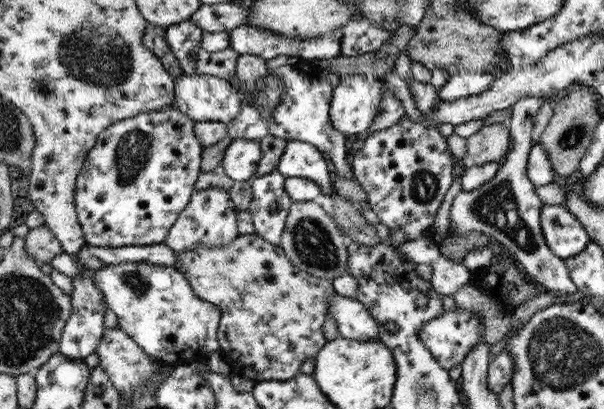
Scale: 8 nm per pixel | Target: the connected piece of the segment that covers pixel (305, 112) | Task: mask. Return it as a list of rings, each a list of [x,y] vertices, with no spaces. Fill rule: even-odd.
[[[280,55],[267,60],[268,71],[281,77],[285,93],[281,103],[269,114],[269,135],[285,142],[298,141],[314,145],[325,155],[329,155],[337,168],[339,178],[355,180],[356,175],[347,162],[347,136],[333,127],[328,117],[331,107],[333,85],[321,75],[322,69],[311,60],[297,56]]]

